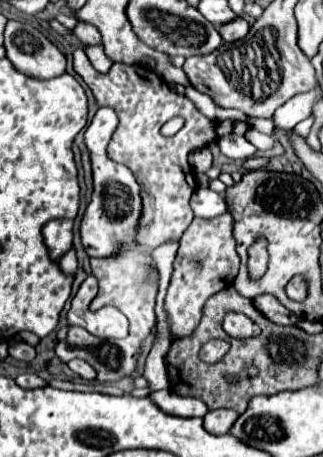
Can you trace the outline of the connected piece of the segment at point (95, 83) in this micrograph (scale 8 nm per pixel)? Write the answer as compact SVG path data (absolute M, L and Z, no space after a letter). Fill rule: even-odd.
M78 48L74 50L74 70L88 84L98 106L114 108L120 118L120 124L108 144L108 158L128 166L142 186L144 208L138 242L144 248L156 248L166 240L178 240L194 220L188 200L196 190L196 176L188 164L188 154L196 148L206 148L218 138L216 122L200 114L186 96L172 92L170 86L148 68L144 68L142 76L140 66L112 64L110 72L100 74L92 68L84 50ZM174 116L182 116L186 126L176 136L166 138L160 134L160 128Z

